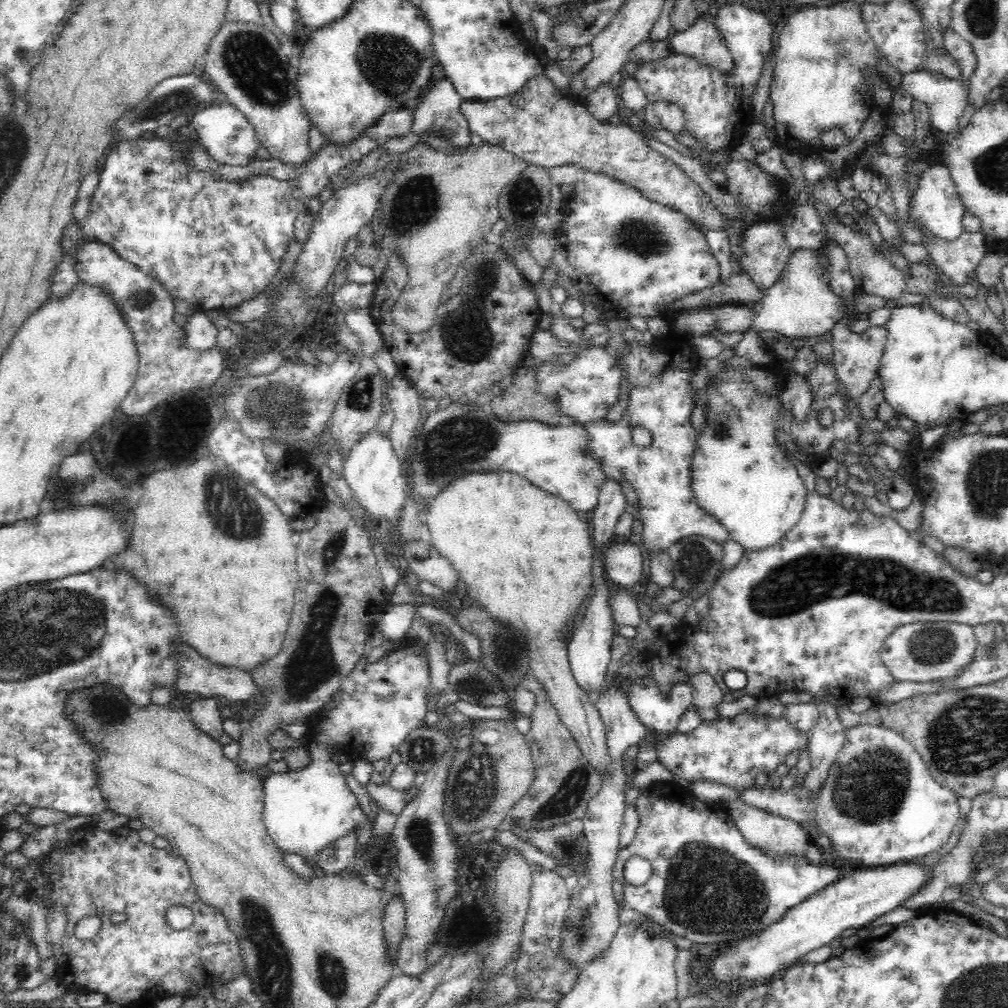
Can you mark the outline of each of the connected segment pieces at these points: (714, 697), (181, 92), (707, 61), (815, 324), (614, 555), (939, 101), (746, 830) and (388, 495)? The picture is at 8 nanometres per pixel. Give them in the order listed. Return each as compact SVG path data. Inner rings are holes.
M698 674L689 682L693 693L694 709L698 709L703 724L714 724L722 718L717 708L726 699L710 674Z
M188 73L185 75L166 78L154 86L154 90L150 90L150 94L146 94L146 98L142 98L140 102L135 103L130 110L124 110L124 116L118 120L116 124L116 138L135 139L146 130L157 129L159 126L170 124L173 118L182 116L182 114L191 115L203 106L224 104L225 100L218 99L216 95L216 85L212 80L205 82L199 74Z
M698 17L691 27L677 32L668 43L678 55L689 56L701 64L722 72L733 68L729 45L720 37L714 18Z
M807 246L797 250L789 259L780 280L761 293L760 312L749 327L757 333L771 330L792 339L820 336L831 331L845 313L844 299L830 291L826 281L818 278L818 261L813 256L813 250Z
M613 542L606 549L603 565L607 580L615 586L632 589L642 578L644 558L640 547L632 542Z
M929 69L924 70L924 72L904 74L897 88L928 106L928 109L930 109L930 126L939 135L946 134L957 128L958 120L960 120L960 116L962 116L962 112L967 106L969 85L964 83L961 78L952 80L945 74L930 71Z
M696 780L689 784L688 789L691 795L704 803L715 803L724 801L727 813L734 821L737 829L746 842L752 843L760 850L765 850L770 858L782 858L782 854L806 854L809 844L812 842L808 833L802 832L801 824L794 824L794 821L788 818L782 818L777 814L772 814L766 810L758 810L757 807L749 806L741 801L739 792L732 788L724 787L723 784L710 782L709 780Z
M370 429L351 449L343 464L343 474L351 488L355 500L360 502L372 516L382 516L382 520L398 518L405 504L407 483L402 474L401 463L395 454L391 438Z

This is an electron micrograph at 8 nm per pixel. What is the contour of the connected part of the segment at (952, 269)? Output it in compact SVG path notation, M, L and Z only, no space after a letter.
M912 221L921 230L923 242L937 268L950 280L953 286L964 286L972 280L974 270L987 254L986 240L981 232L964 232L957 240L944 241L930 233L920 221Z

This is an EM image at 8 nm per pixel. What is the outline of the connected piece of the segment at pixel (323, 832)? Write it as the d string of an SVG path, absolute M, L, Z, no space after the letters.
M329 742L311 744L308 748L311 763L300 770L268 773L268 767L264 766L254 771L264 792L263 822L266 832L280 850L302 856L308 866L316 866L316 856L328 844L346 836L354 828L360 834L366 824L364 811L346 784L346 775L330 761L330 754L336 748L329 746Z

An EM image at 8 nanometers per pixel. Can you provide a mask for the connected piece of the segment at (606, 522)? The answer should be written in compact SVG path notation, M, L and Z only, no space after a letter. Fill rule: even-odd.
M606 478L606 482L600 489L597 505L591 511L592 528L594 528L590 532L592 548L593 544L600 546L608 538L612 538L614 526L626 506L626 499L624 499L620 483Z

